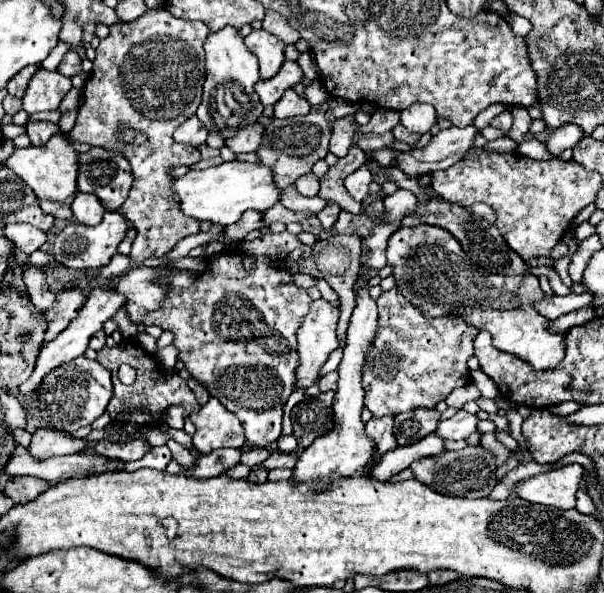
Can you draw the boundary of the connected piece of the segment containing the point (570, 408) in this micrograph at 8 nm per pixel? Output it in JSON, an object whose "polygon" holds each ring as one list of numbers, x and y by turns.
{"polygon":[[561,402,561,404,555,404,551,406,551,412,555,412,557,416,567,416,567,414,573,414,579,410,579,404,577,402]]}

